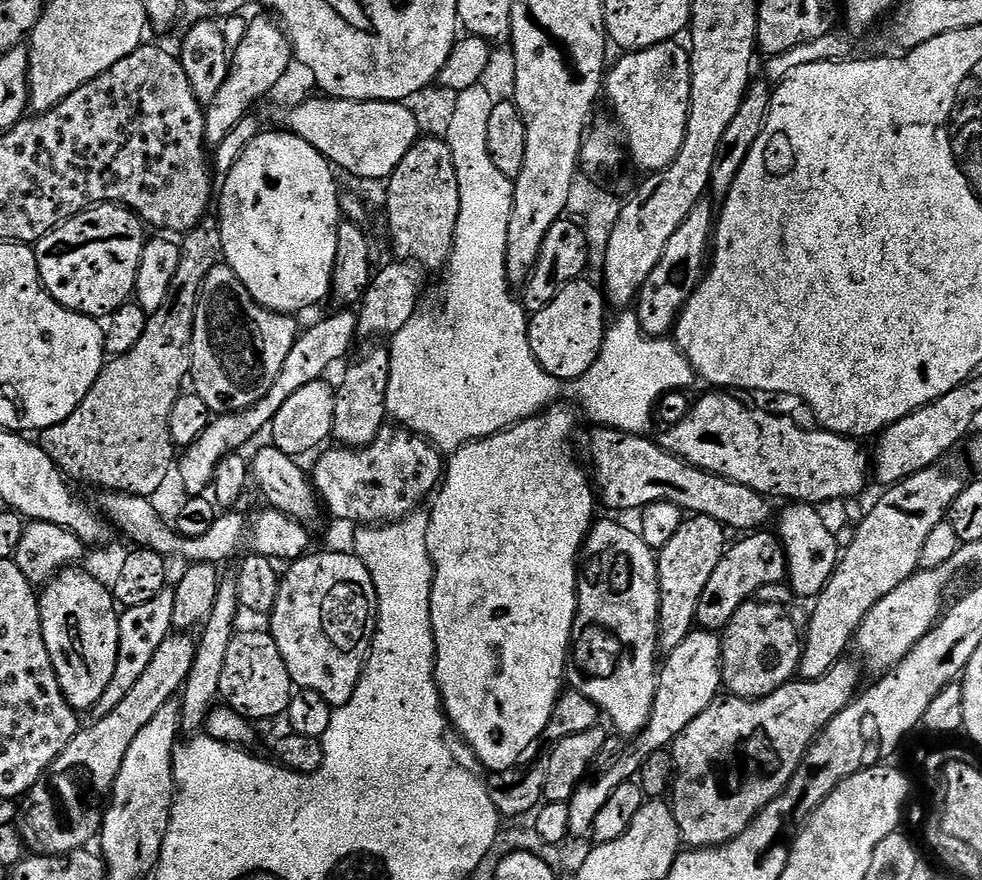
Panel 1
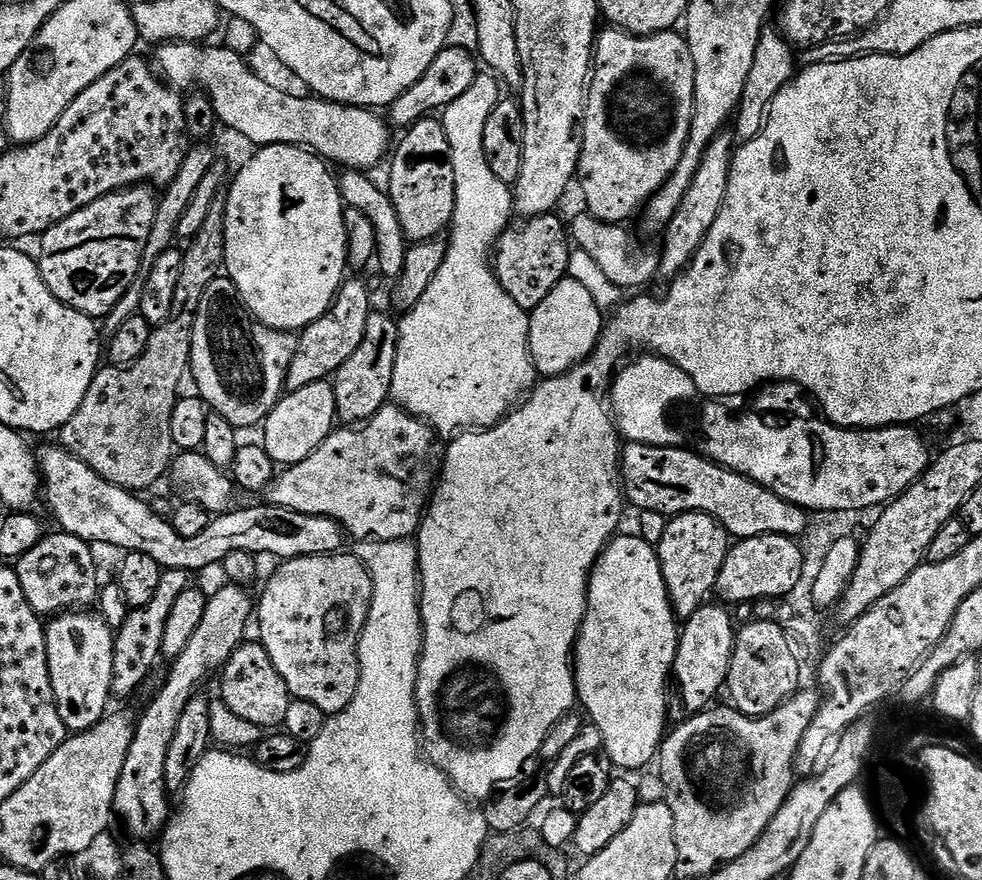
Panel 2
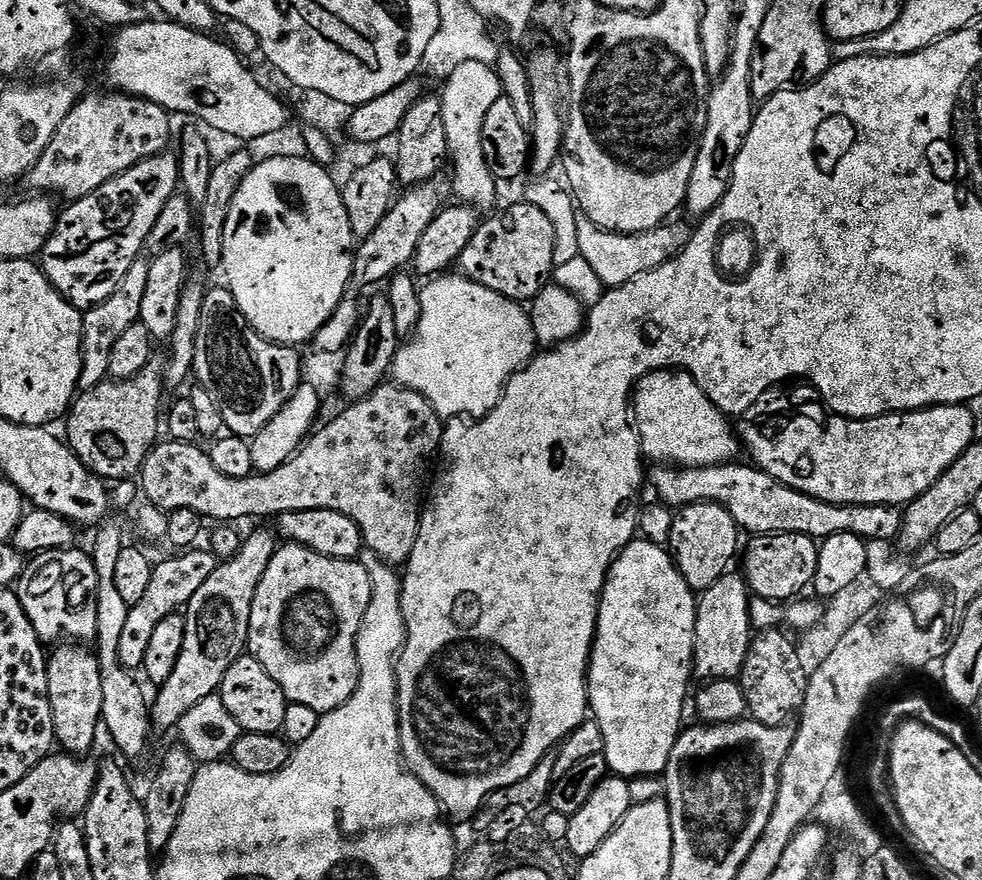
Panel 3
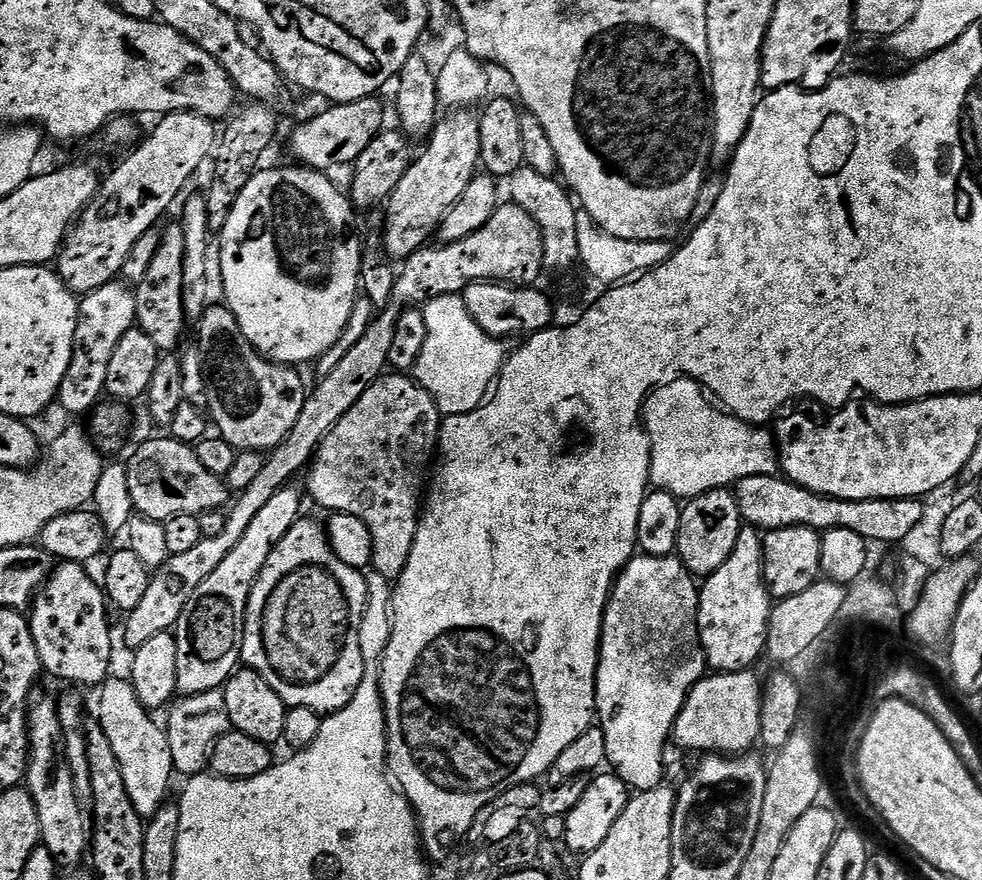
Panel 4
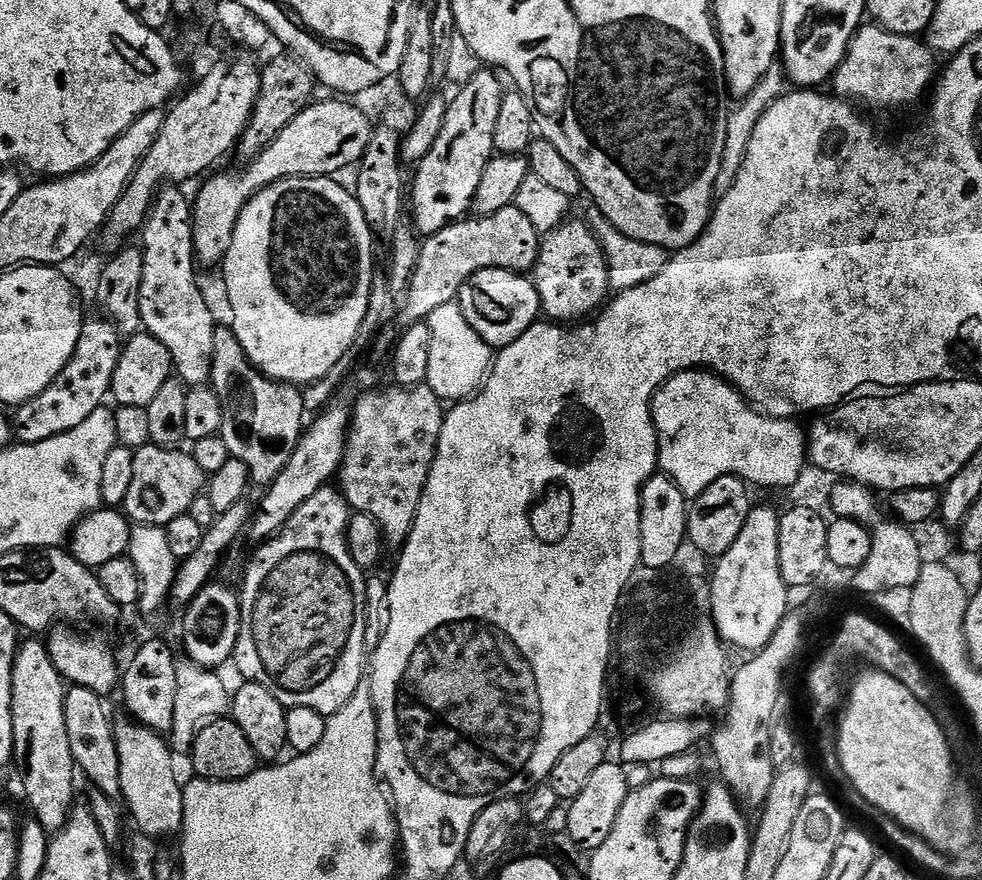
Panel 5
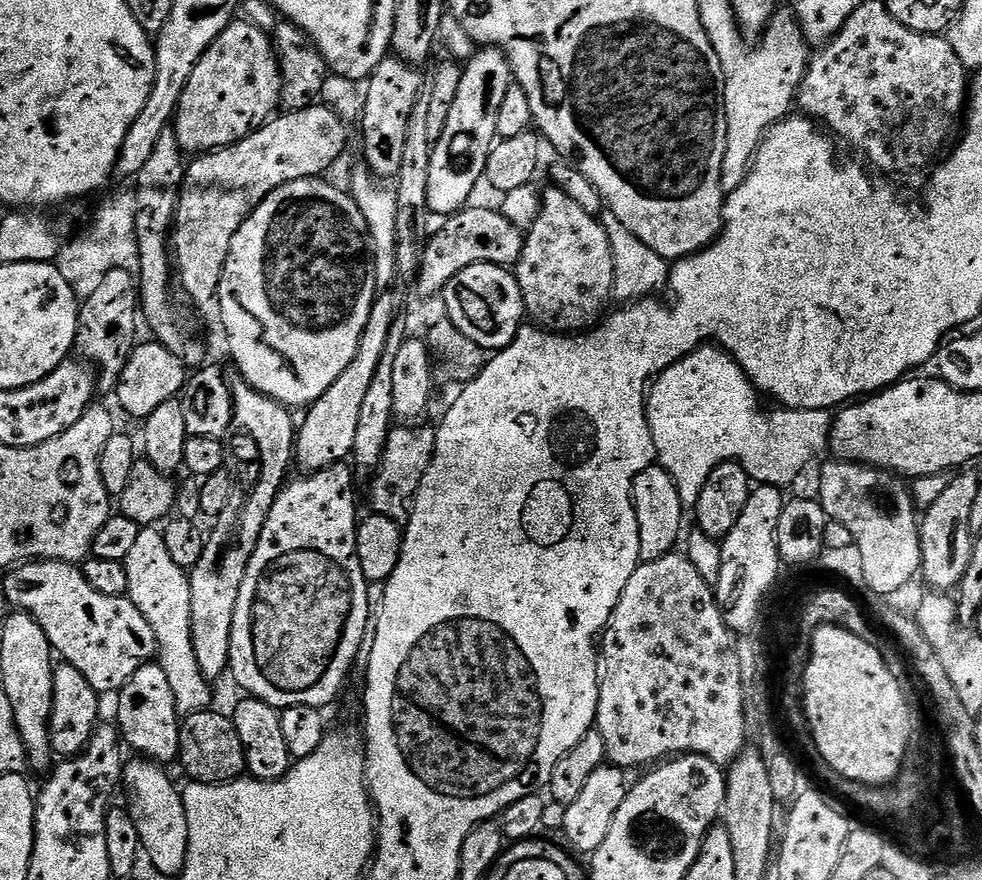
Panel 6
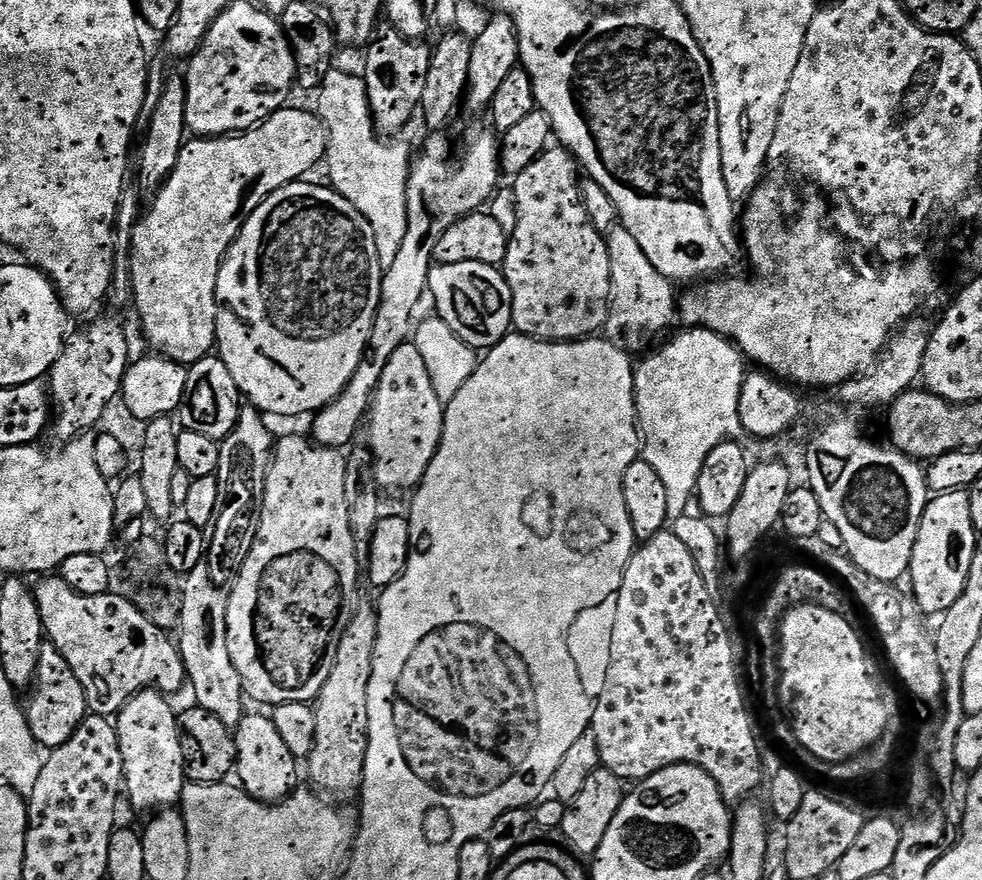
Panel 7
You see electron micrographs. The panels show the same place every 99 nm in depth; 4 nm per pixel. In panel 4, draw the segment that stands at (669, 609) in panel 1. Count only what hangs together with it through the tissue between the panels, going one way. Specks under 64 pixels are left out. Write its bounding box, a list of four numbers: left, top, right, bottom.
[675,488,742,578]

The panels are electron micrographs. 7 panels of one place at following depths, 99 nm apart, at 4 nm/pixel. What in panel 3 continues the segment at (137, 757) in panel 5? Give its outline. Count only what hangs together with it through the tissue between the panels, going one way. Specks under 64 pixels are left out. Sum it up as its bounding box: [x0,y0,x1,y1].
[93,548,152,758]

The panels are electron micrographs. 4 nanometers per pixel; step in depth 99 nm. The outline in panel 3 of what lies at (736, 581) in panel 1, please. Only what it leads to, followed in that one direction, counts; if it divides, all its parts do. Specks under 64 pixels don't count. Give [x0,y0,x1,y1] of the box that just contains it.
[742,534,818,602]

